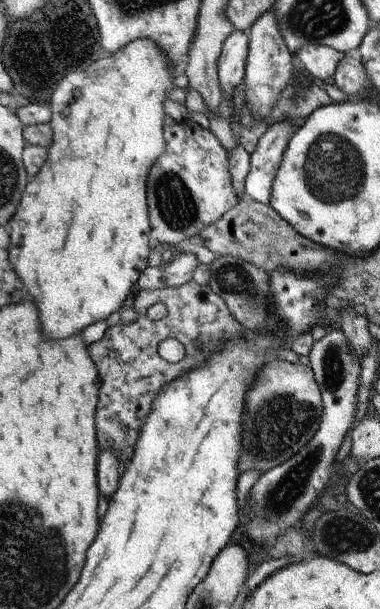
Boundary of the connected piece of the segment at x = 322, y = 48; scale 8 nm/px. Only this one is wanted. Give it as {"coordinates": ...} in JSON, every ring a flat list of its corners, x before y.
{"coordinates":[[306,44,297,48,299,51,294,55,298,60,302,61,304,68,311,76,321,78,327,81,330,76,334,76,339,62,345,57,345,53,337,51,335,48,327,47,326,45]]}

